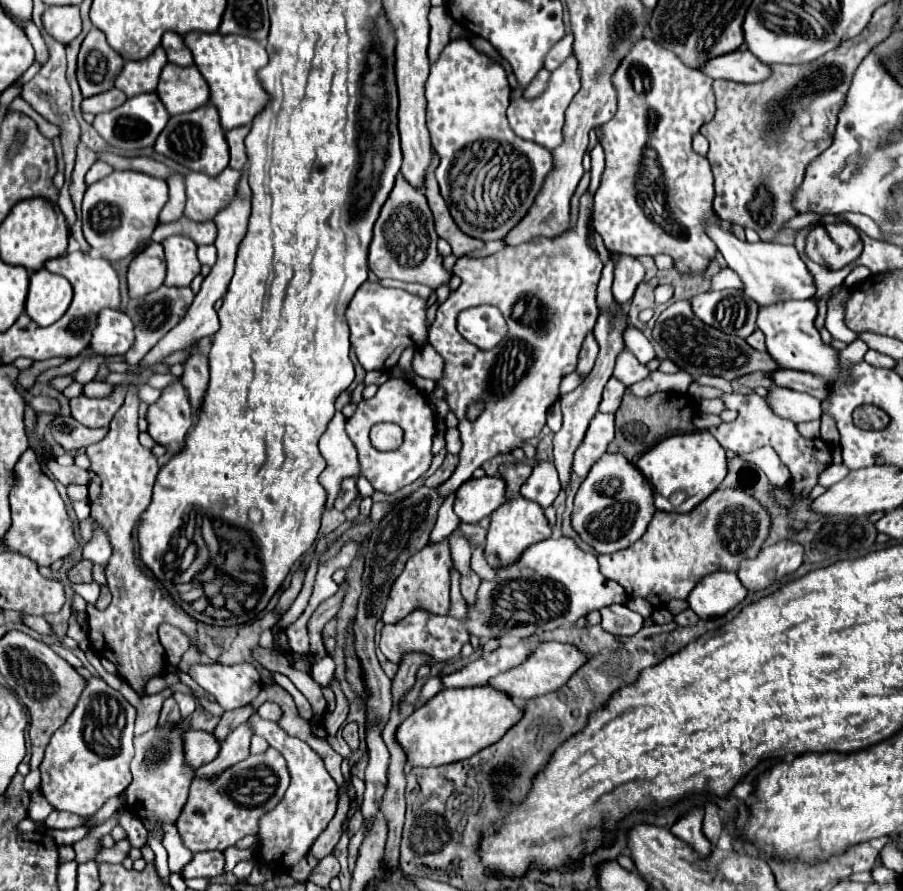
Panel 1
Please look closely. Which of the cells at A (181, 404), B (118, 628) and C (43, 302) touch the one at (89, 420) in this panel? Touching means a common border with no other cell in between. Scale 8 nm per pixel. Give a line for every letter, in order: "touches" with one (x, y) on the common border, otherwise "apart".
A: apart
B: touches (118, 408)
C: apart

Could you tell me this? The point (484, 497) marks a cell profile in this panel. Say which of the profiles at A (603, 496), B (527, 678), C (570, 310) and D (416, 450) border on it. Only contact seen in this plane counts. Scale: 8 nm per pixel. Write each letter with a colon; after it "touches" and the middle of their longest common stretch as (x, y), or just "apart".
A: apart
B: apart
C: touches (462, 483)
D: apart

